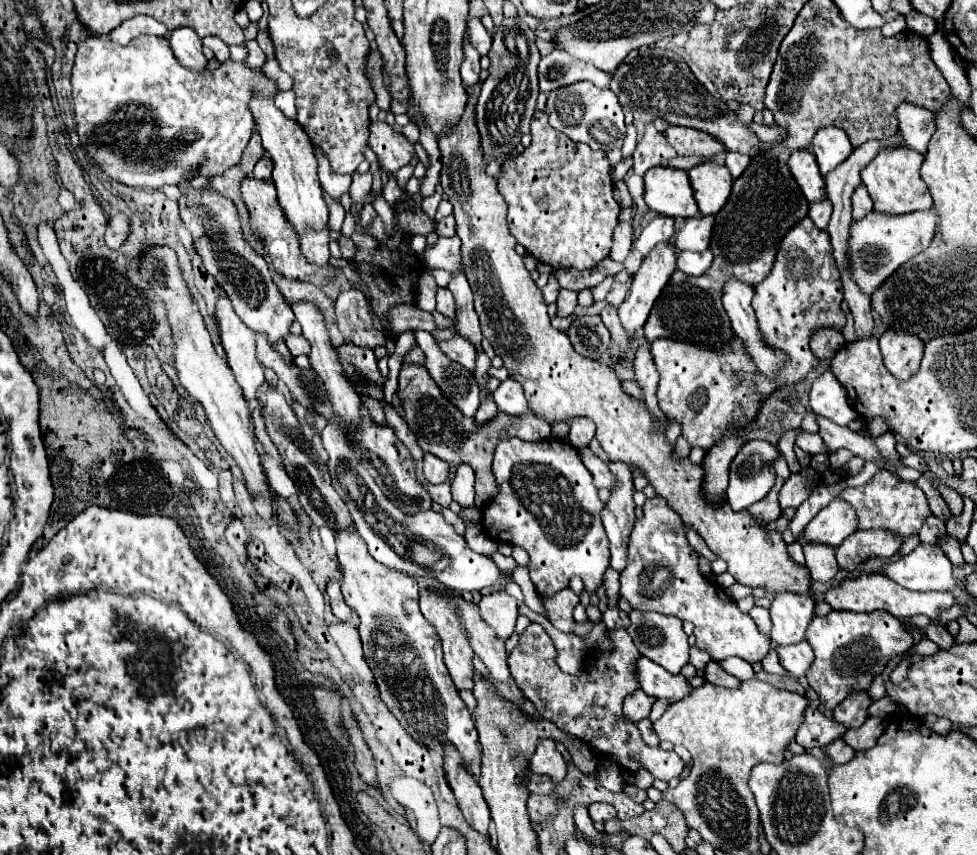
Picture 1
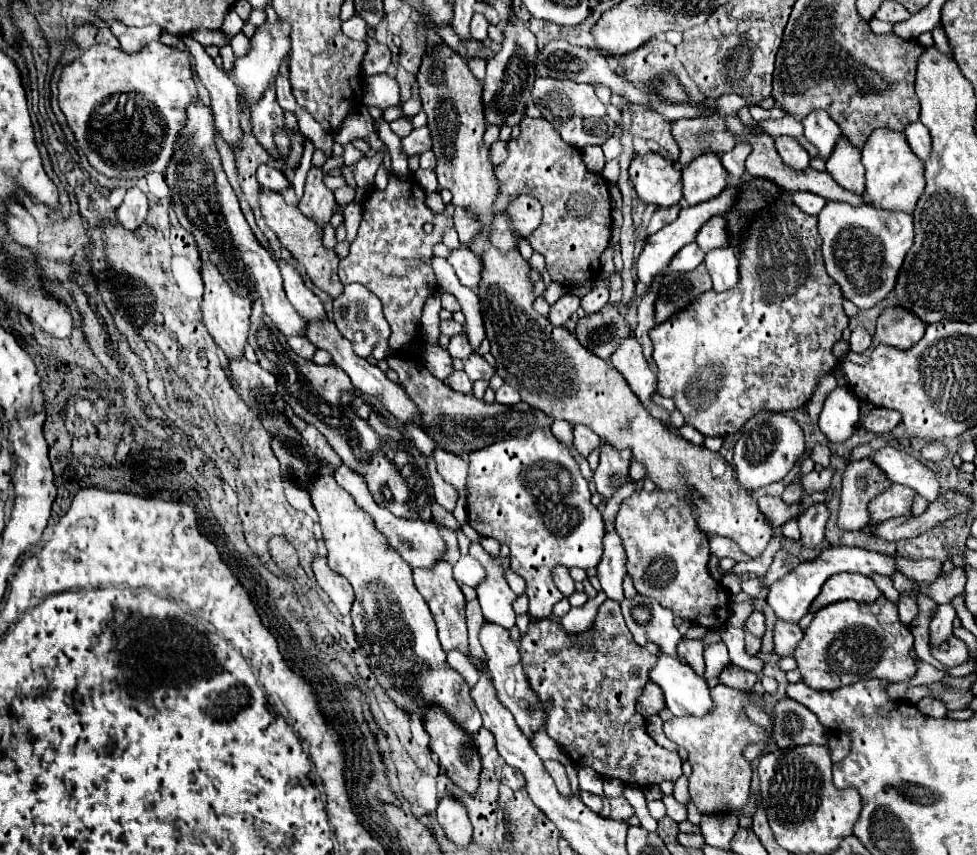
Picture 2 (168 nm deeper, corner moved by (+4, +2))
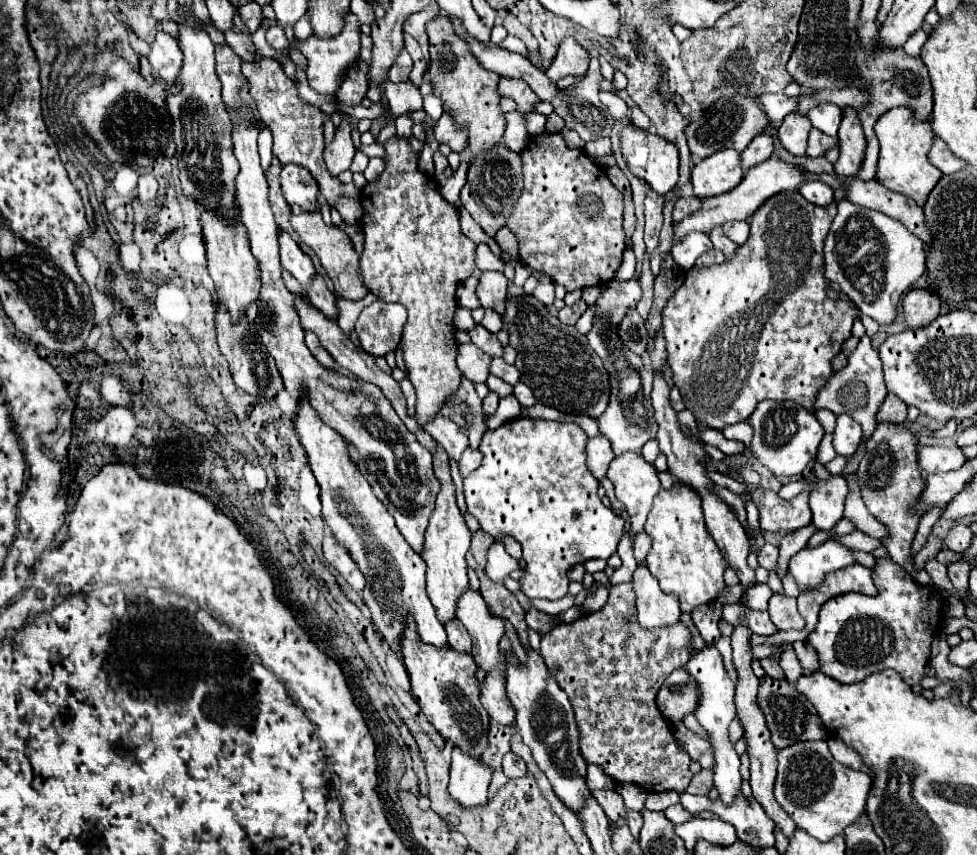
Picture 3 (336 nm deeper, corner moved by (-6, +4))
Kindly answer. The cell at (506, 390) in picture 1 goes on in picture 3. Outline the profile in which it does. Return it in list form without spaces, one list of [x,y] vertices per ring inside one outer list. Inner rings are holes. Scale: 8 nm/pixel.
[[[518,382],[518,384],[514,386],[514,396],[518,398],[518,402],[520,402],[524,408],[536,404],[536,398],[534,398],[532,390],[530,390],[526,384],[522,384],[522,382]]]

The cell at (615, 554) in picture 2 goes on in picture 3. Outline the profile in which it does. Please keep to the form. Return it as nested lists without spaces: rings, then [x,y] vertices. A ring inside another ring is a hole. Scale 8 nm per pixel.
[[[622,454],[622,458],[614,458],[610,468],[608,468],[608,480],[616,488],[616,498],[626,506],[626,512],[630,516],[630,530],[628,536],[634,538],[636,534],[642,532],[646,516],[650,512],[650,502],[654,494],[660,490],[660,480],[654,464],[648,464],[640,454]]]

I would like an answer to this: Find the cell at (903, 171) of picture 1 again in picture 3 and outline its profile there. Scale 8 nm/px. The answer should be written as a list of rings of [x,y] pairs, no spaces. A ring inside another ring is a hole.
[[[894,108],[882,114],[882,118],[878,118],[874,130],[880,140],[876,180],[888,190],[904,194],[912,198],[918,206],[924,206],[928,194],[932,192],[936,182],[942,178],[942,172],[928,162],[928,150],[930,150],[930,142],[934,136],[930,122],[914,122],[910,110]]]

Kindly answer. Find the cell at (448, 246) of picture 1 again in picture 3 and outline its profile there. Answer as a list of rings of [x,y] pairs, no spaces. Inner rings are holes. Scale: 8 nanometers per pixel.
[[[484,270],[480,274],[478,286],[476,286],[476,294],[478,300],[484,308],[492,308],[498,314],[502,314],[504,310],[504,298],[506,298],[506,276],[502,272],[496,270]]]

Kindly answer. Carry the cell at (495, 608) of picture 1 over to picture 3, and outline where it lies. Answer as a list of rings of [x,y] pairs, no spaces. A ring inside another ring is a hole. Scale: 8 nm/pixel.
[[[494,542],[494,546],[490,546],[488,554],[486,554],[486,576],[492,582],[504,582],[504,578],[510,576],[510,572],[520,570],[518,560],[514,560],[502,542]]]

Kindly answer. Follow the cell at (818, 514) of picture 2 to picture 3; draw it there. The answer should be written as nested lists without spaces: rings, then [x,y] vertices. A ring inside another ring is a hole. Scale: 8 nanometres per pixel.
[[[844,476],[818,480],[816,490],[810,494],[812,524],[816,528],[834,528],[842,520],[846,496],[848,496],[848,484]]]

